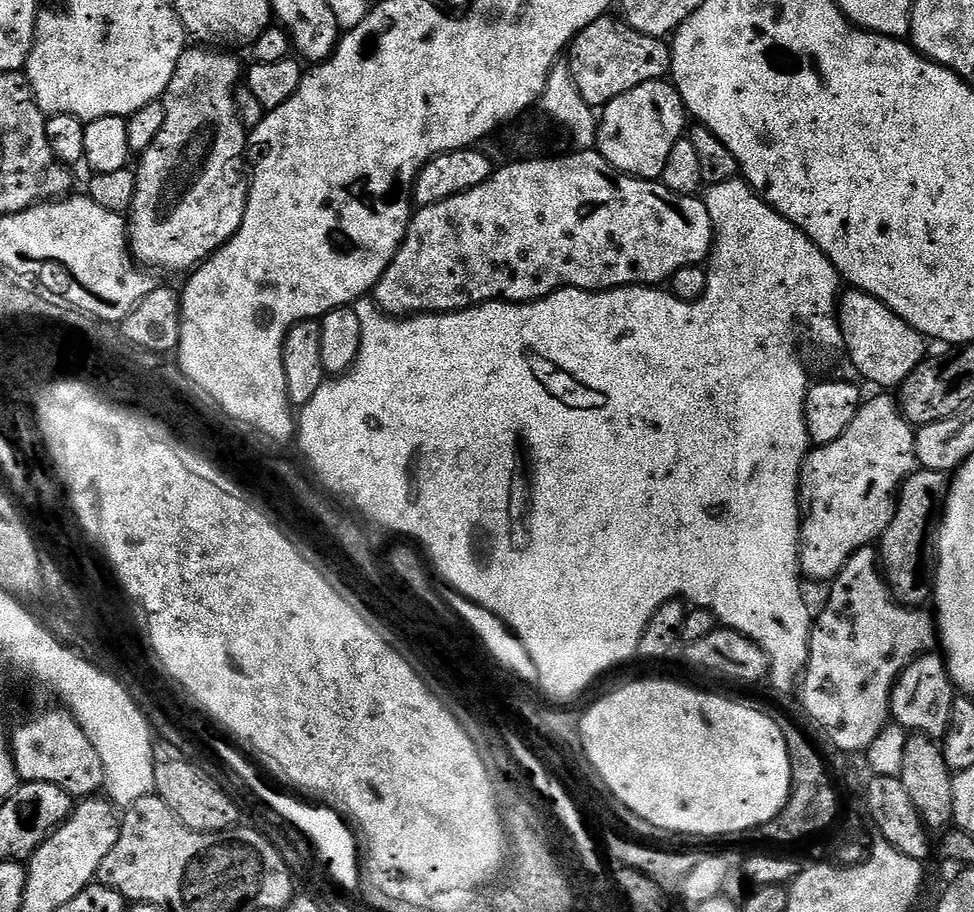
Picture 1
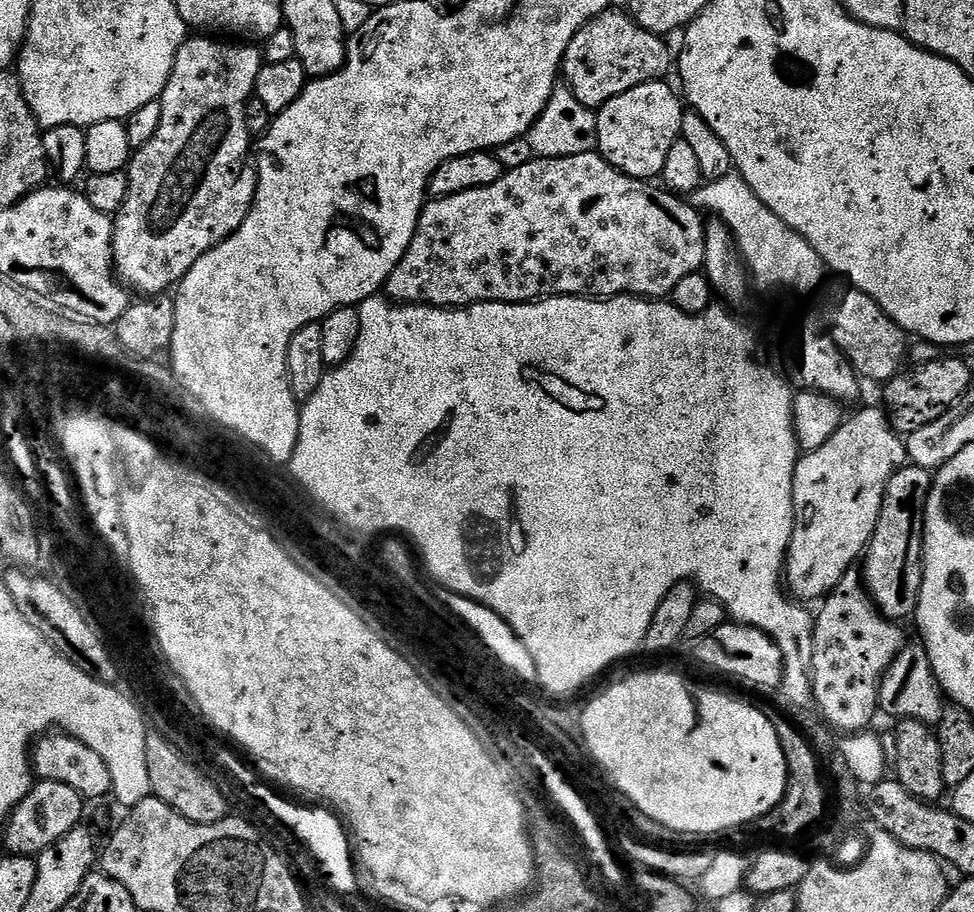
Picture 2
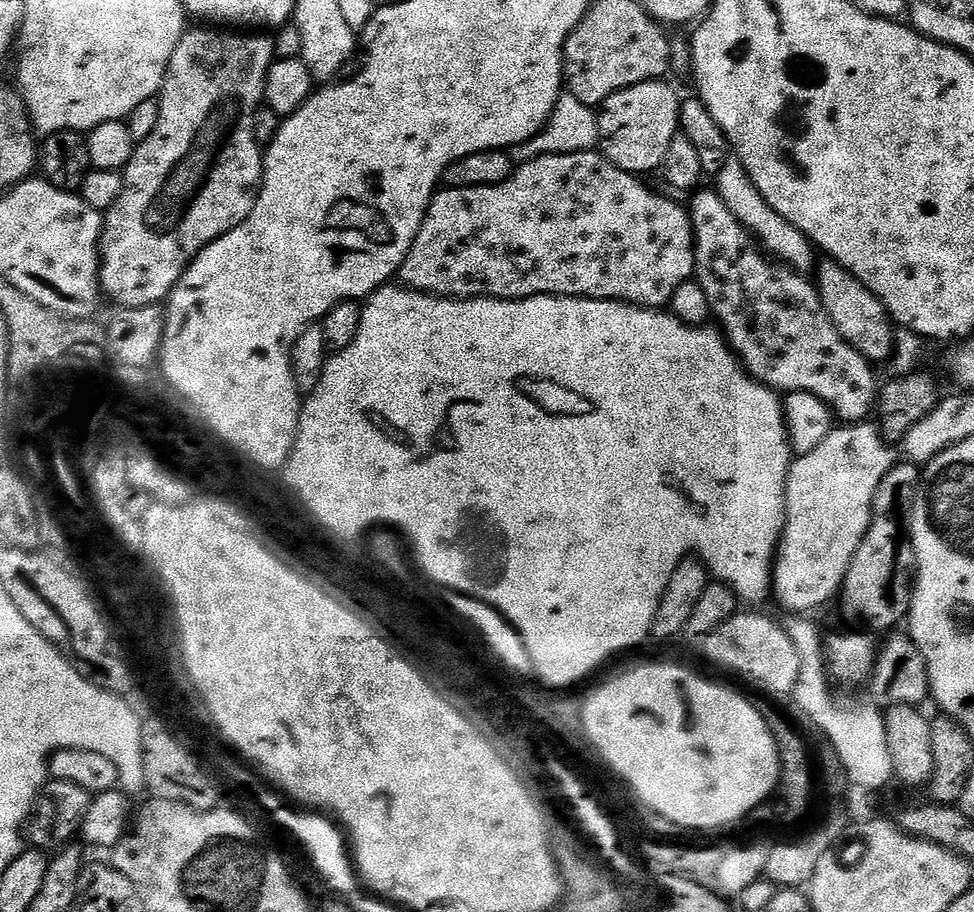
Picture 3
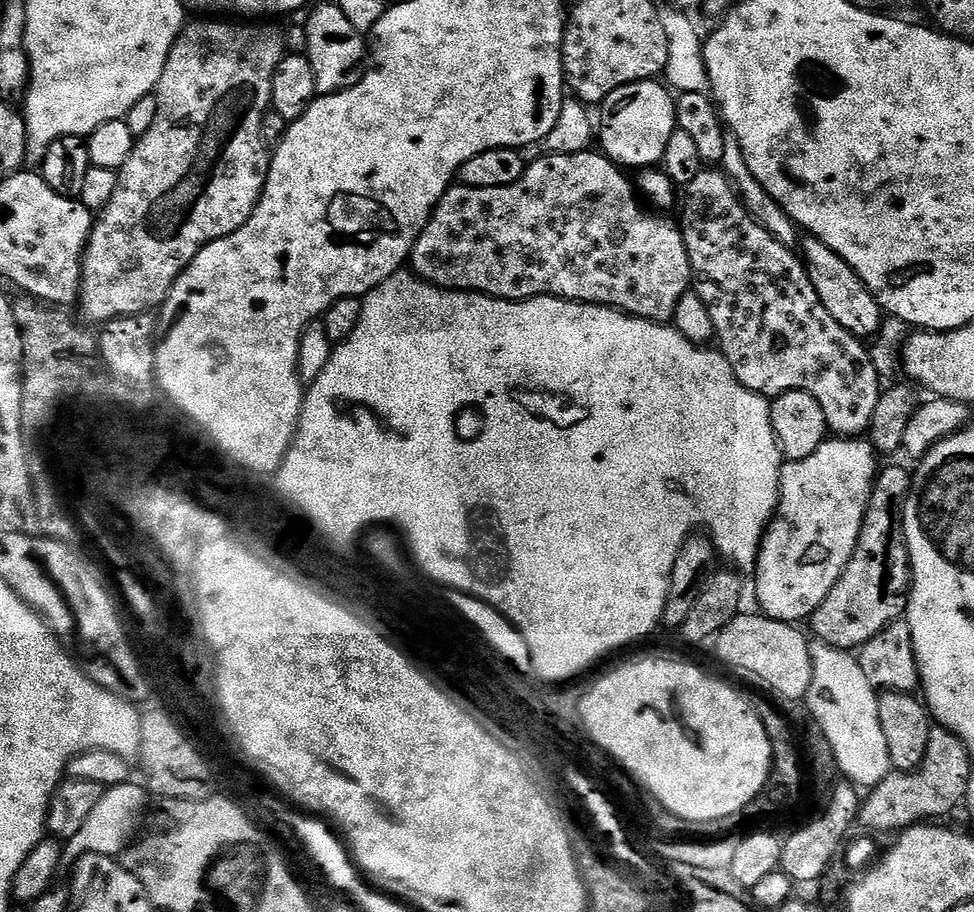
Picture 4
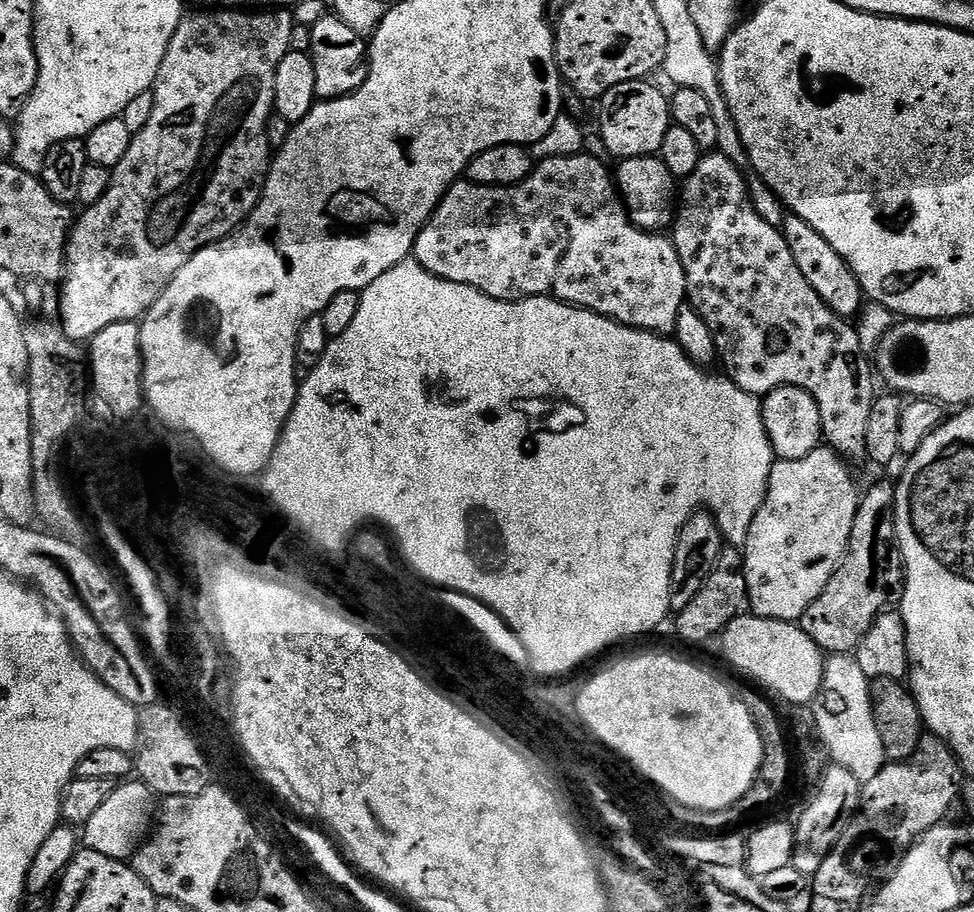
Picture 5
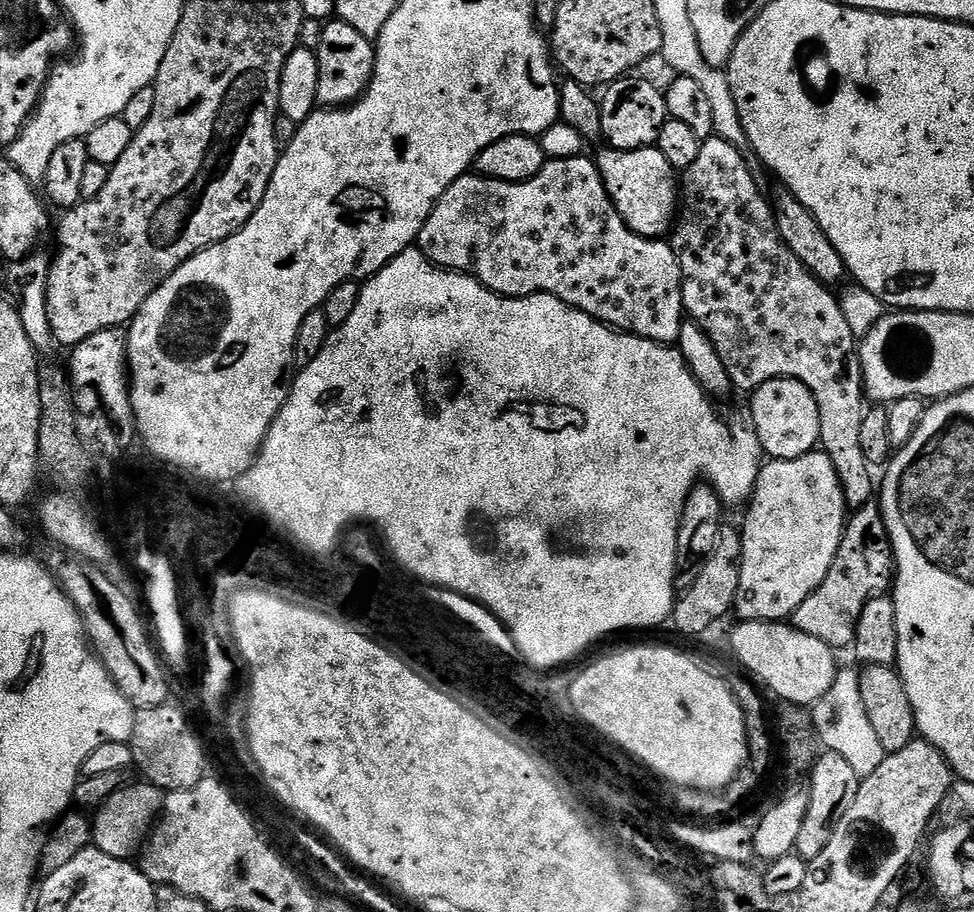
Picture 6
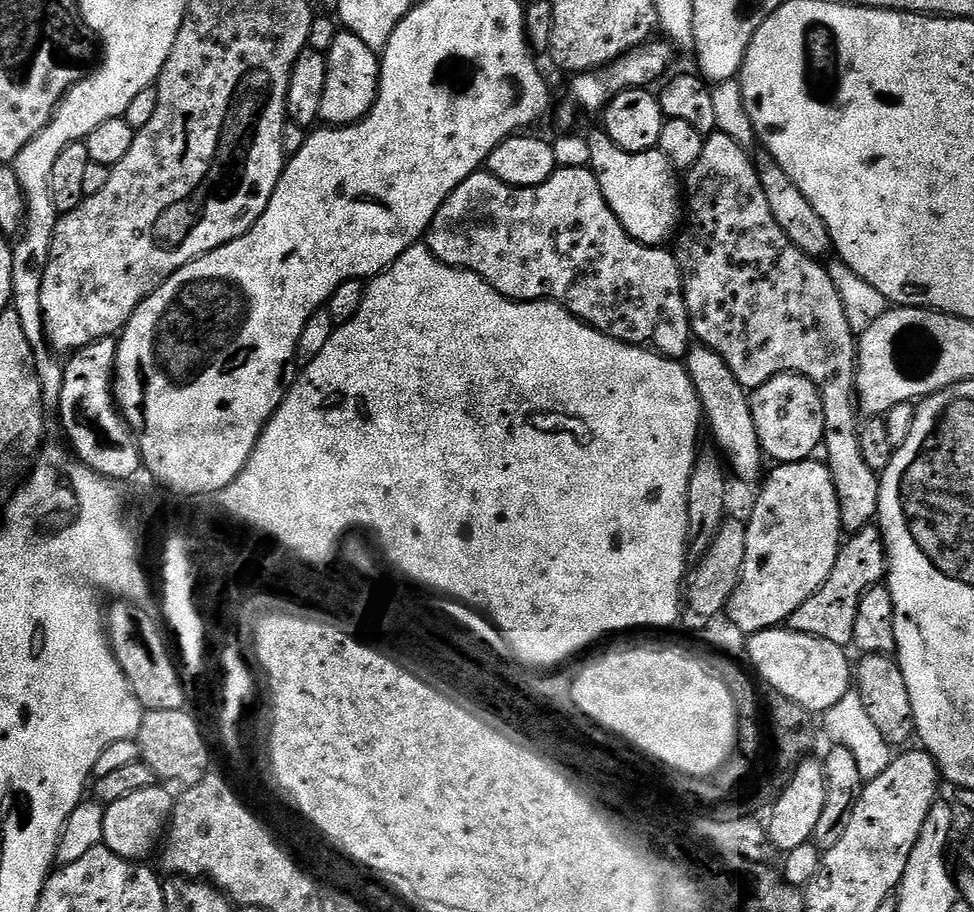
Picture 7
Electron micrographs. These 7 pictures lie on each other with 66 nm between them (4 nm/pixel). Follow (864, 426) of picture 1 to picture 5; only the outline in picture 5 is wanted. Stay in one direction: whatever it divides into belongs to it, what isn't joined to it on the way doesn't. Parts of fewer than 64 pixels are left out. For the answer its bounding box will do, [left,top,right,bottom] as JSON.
[742,446,861,621]

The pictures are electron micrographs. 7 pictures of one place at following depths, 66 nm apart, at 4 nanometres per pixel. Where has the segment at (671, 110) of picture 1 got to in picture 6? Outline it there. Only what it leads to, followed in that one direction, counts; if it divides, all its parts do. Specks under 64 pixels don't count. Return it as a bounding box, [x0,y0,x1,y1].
[599,78,669,151]

